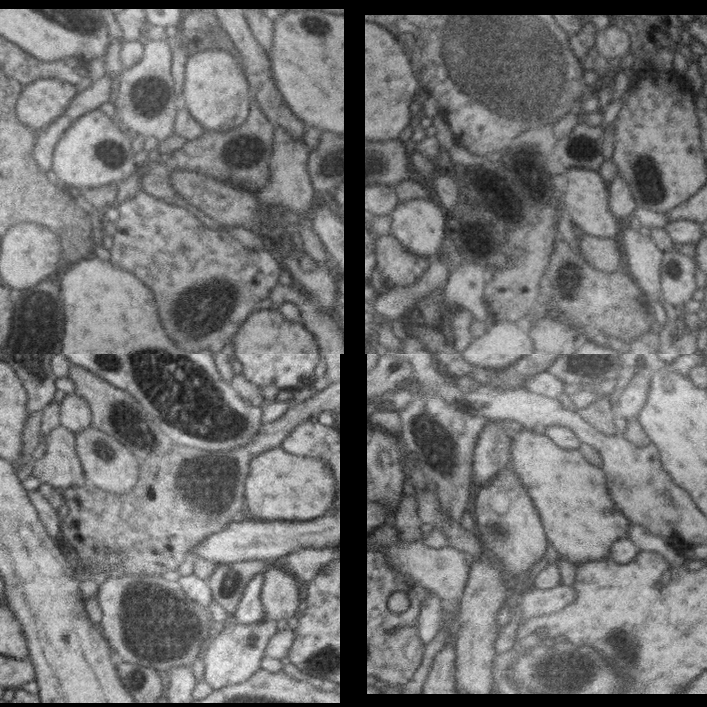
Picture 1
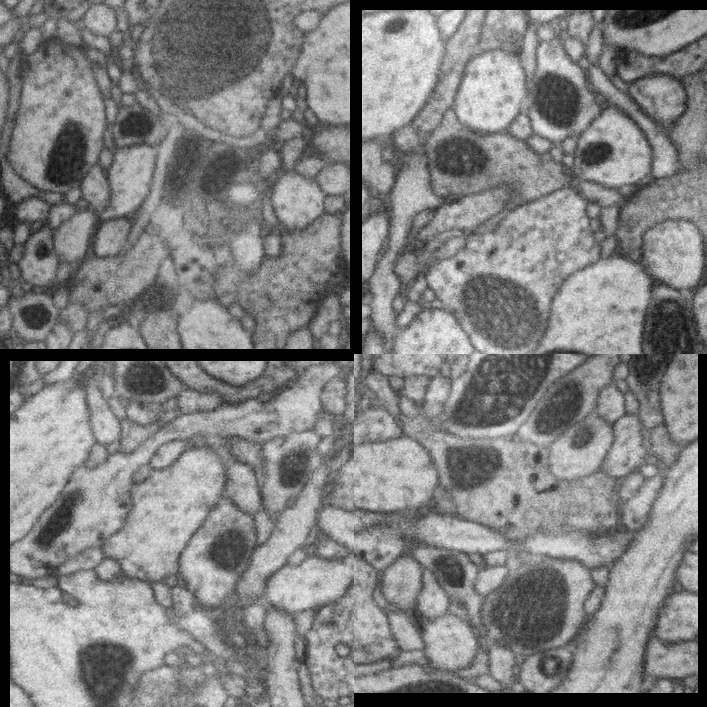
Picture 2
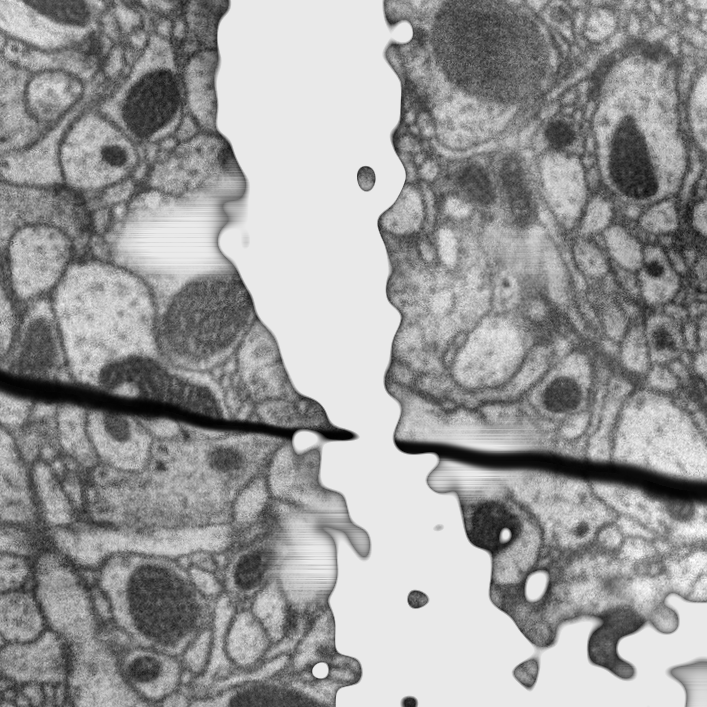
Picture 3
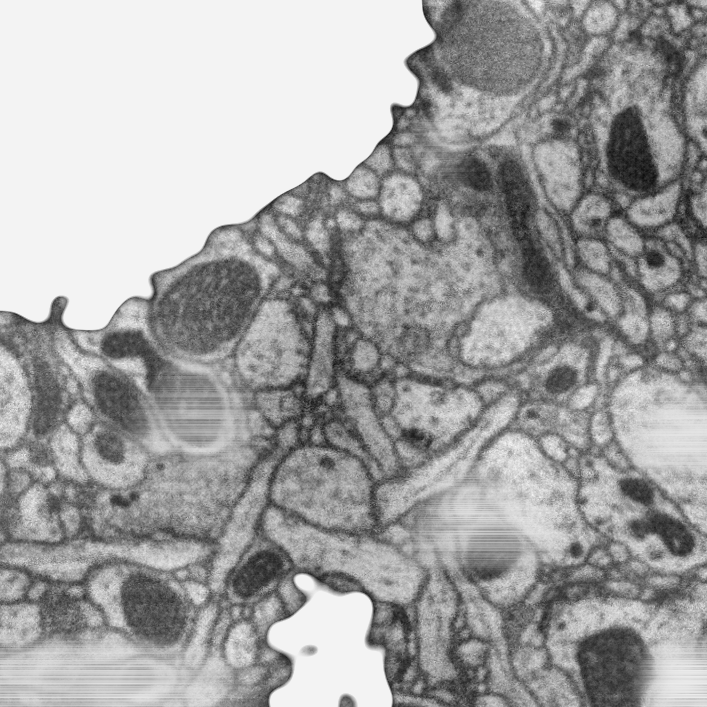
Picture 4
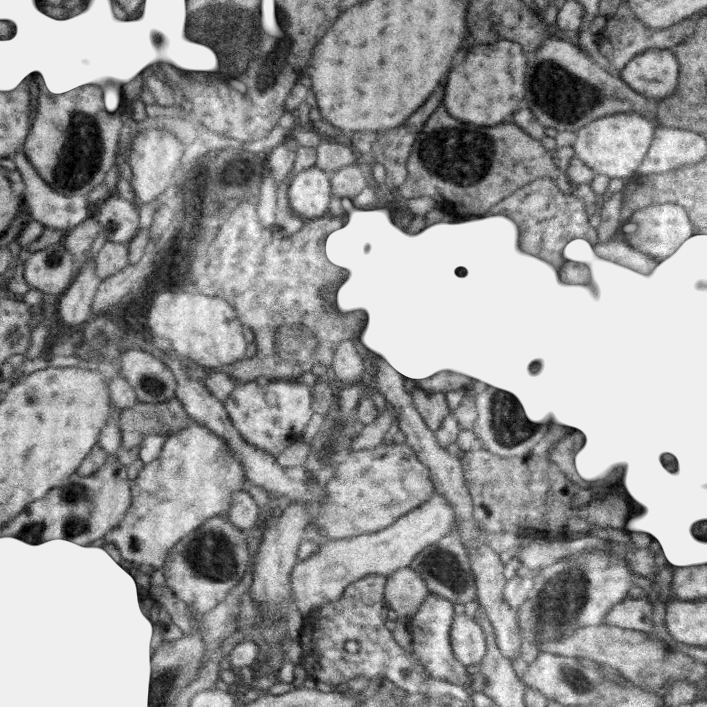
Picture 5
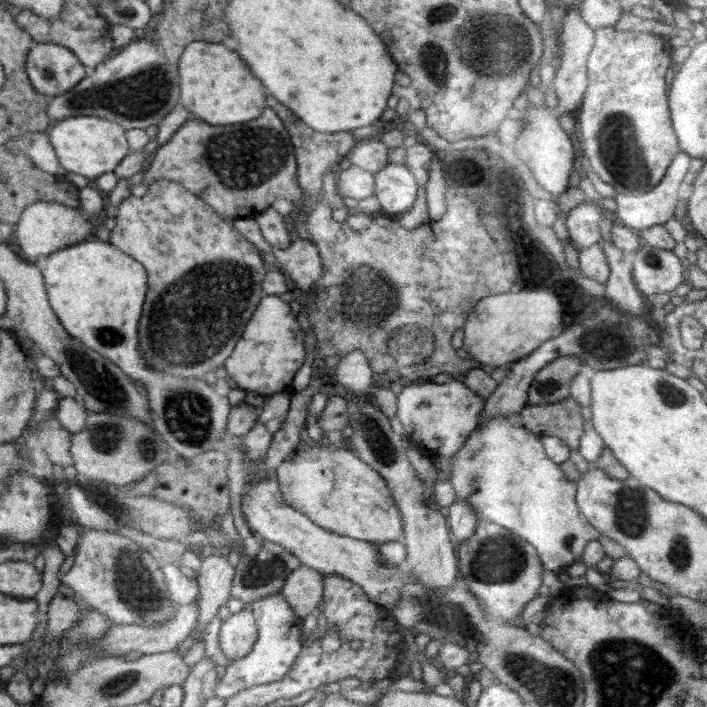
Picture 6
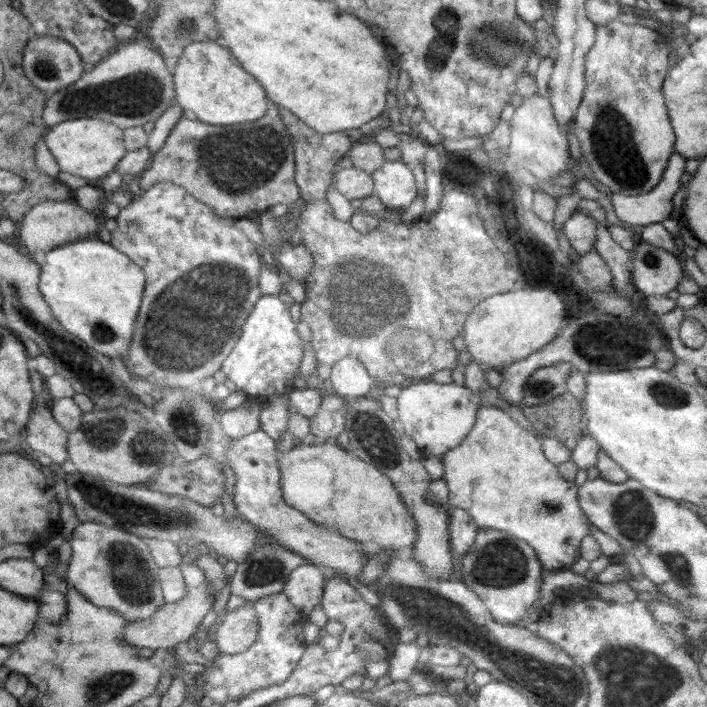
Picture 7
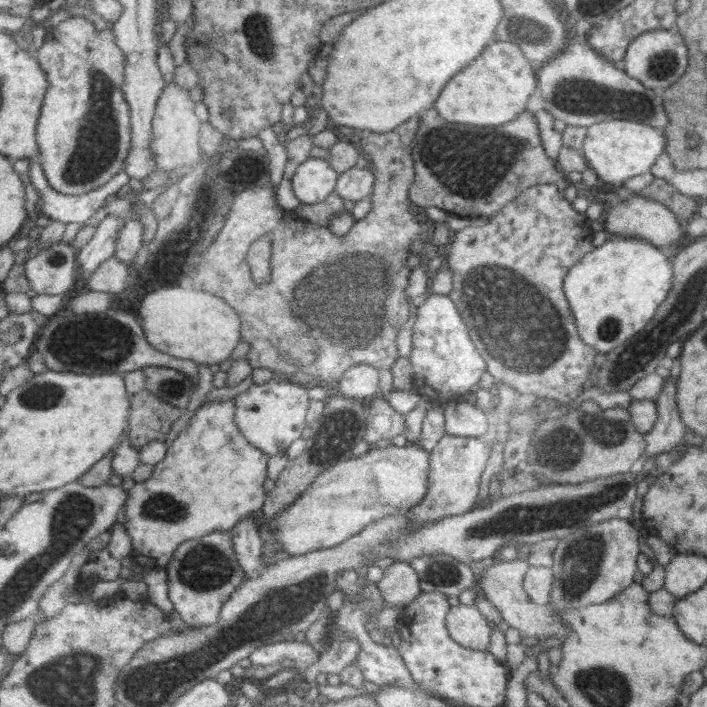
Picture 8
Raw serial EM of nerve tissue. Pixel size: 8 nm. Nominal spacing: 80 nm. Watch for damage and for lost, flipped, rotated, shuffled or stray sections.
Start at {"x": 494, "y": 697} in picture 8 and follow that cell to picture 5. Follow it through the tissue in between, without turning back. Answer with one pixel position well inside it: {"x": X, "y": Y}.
{"x": 430, "y": 628}

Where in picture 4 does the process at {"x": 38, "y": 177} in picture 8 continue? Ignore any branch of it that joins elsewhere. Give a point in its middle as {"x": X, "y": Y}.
{"x": 650, "y": 212}

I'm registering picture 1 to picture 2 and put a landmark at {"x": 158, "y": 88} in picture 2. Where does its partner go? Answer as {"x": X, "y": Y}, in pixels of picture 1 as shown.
{"x": 555, "y": 107}

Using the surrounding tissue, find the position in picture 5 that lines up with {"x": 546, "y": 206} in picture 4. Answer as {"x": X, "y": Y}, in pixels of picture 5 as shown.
{"x": 160, "y": 206}

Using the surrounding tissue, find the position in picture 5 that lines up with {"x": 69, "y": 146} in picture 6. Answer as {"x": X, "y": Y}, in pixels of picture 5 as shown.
{"x": 637, "y": 146}

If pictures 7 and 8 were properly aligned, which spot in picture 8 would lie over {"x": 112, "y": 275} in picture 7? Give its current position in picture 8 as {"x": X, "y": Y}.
{"x": 594, "y": 275}

